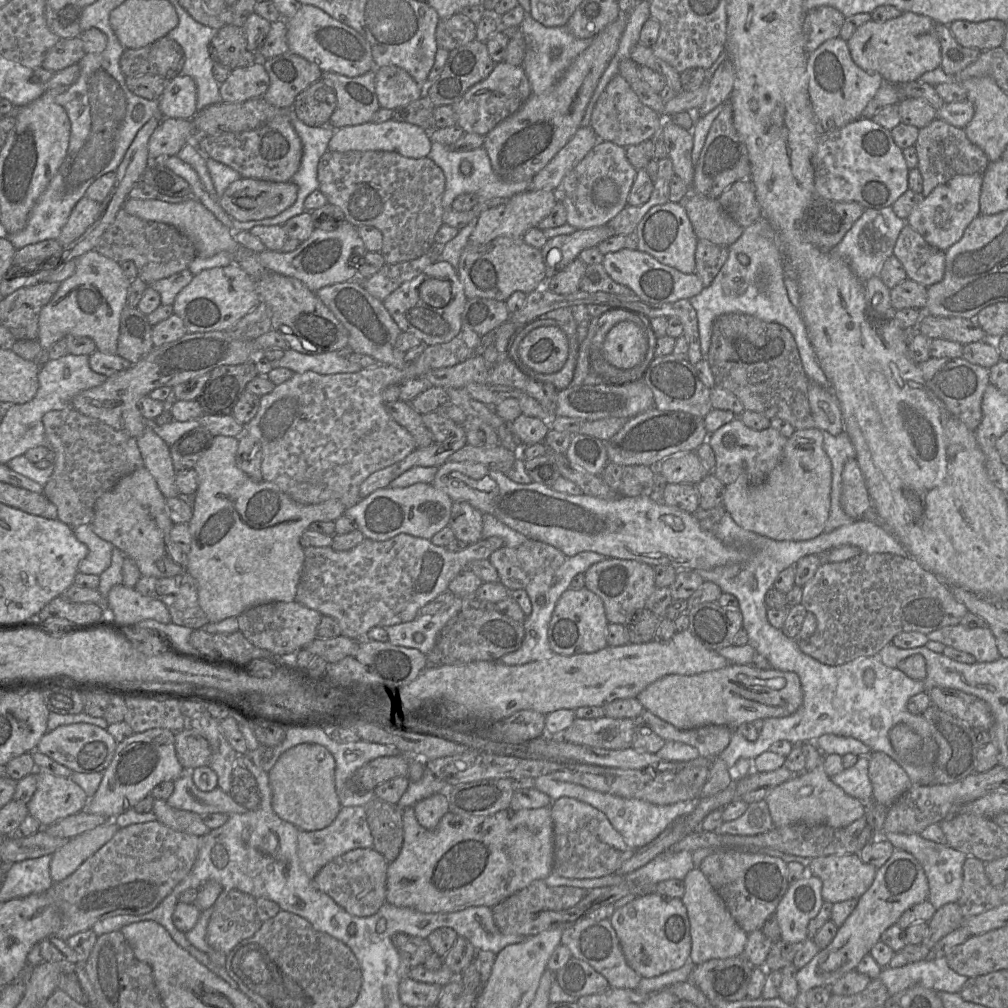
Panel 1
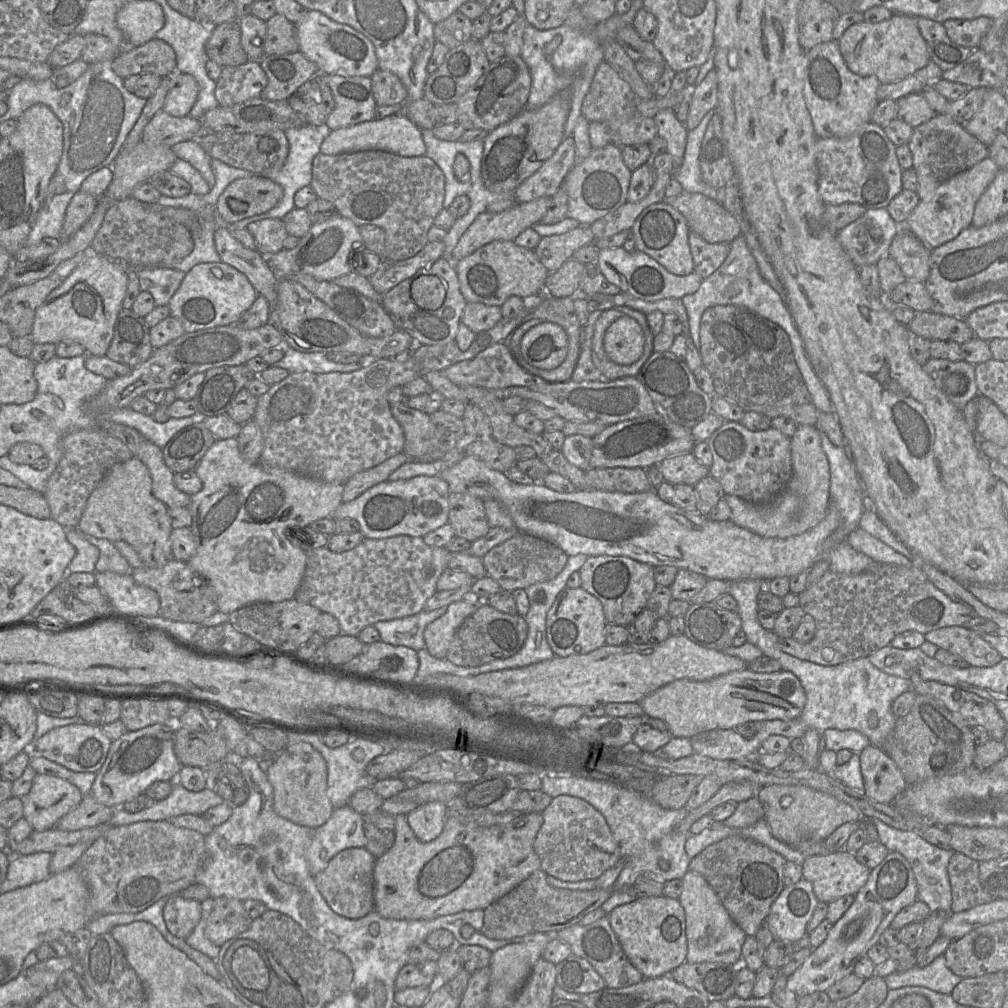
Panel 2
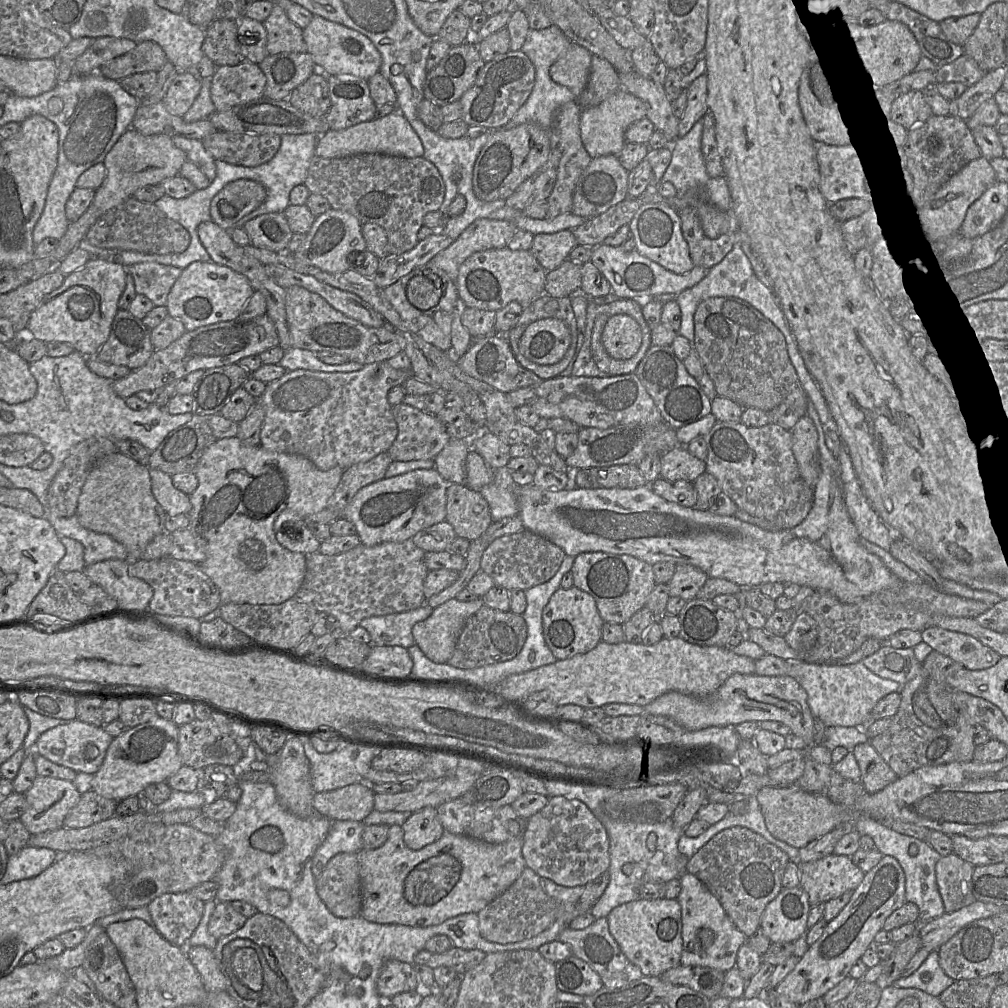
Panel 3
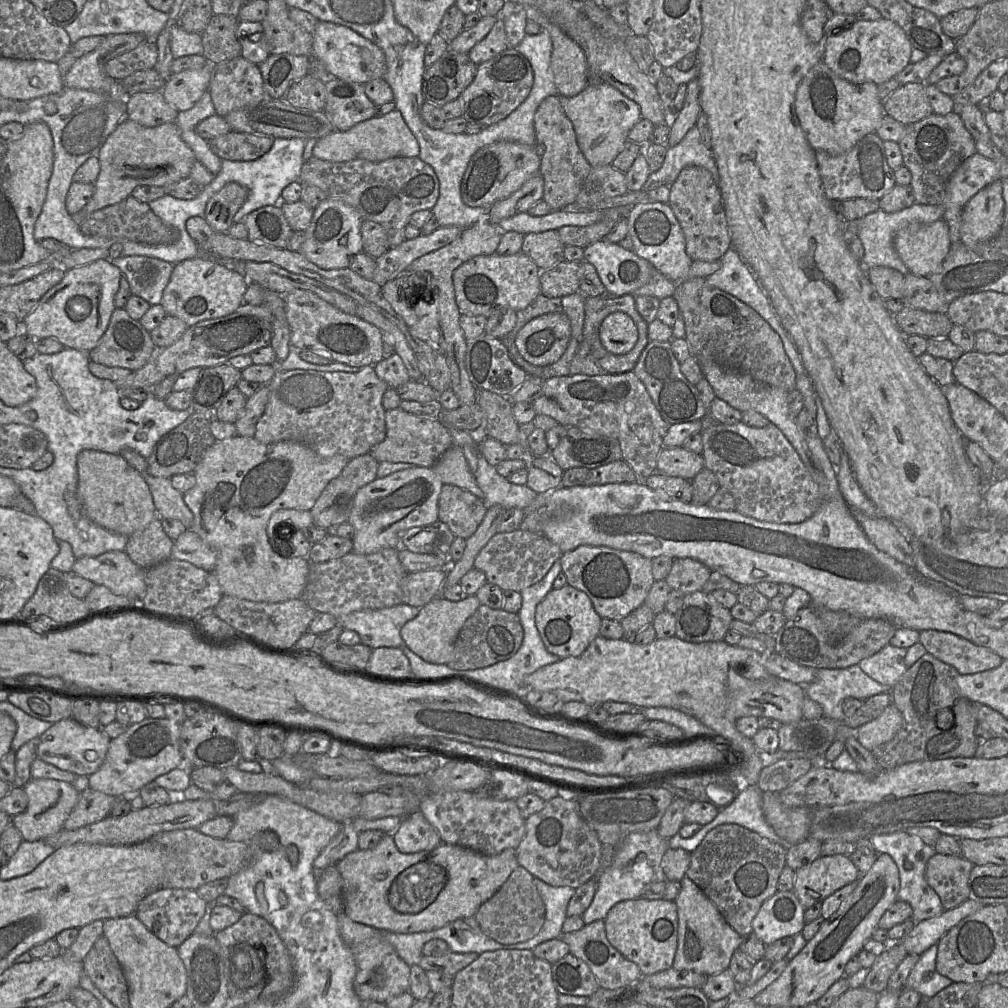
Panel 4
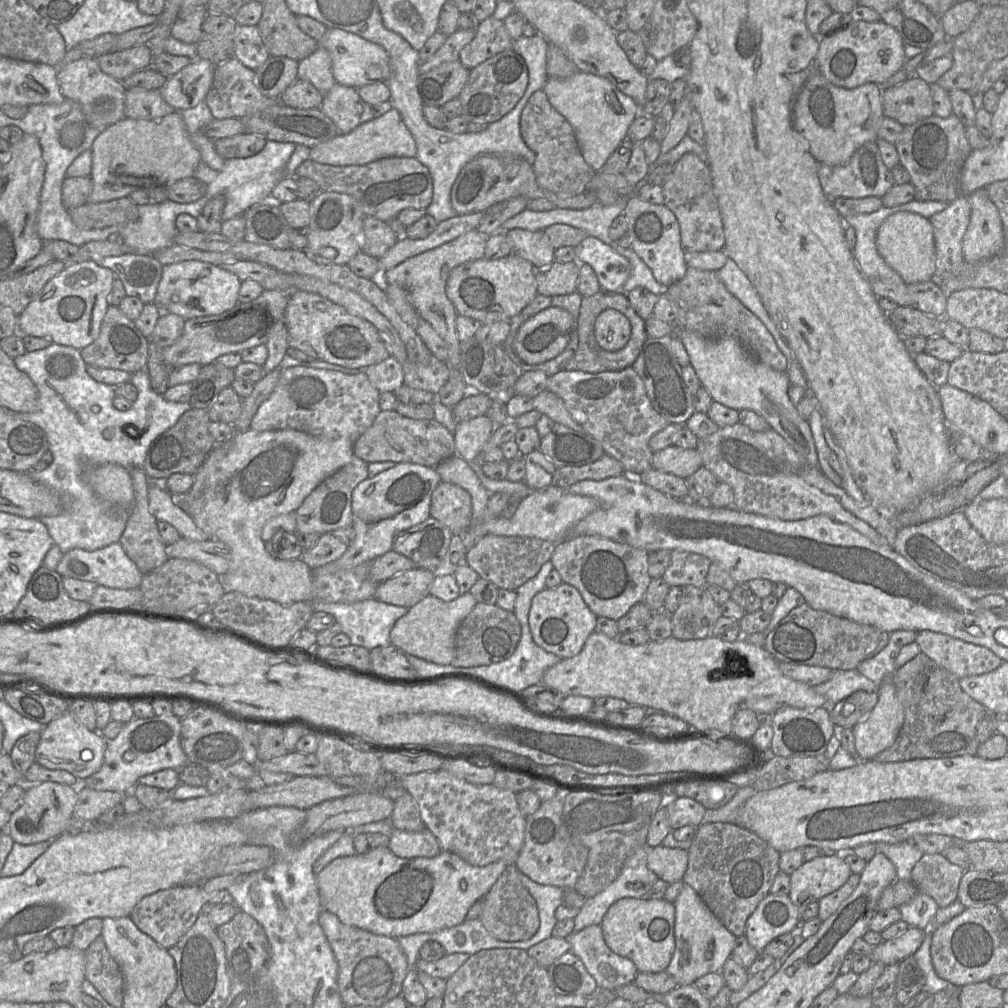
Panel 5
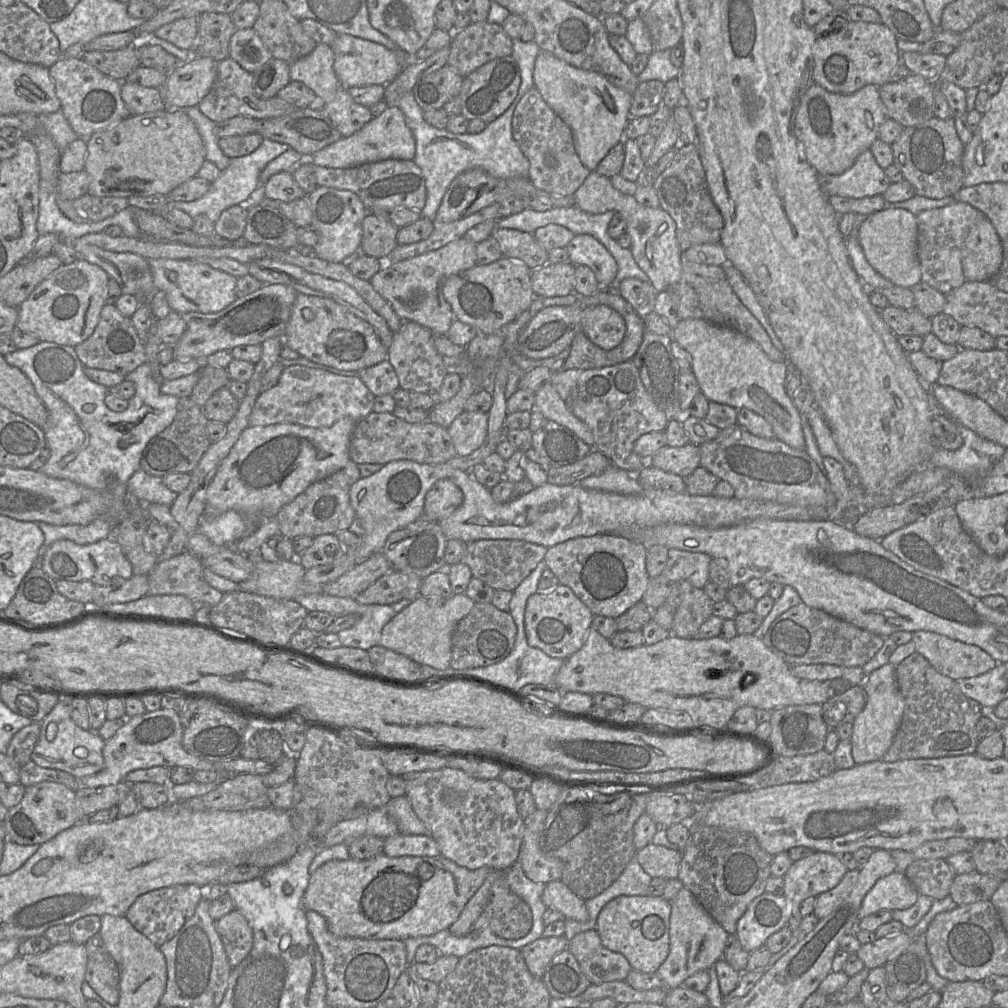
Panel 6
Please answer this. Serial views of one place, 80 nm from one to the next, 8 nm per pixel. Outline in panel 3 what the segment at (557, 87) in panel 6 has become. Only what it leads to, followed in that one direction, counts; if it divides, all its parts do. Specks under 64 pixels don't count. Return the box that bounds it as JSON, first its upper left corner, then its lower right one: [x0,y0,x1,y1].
[580,91,646,158]

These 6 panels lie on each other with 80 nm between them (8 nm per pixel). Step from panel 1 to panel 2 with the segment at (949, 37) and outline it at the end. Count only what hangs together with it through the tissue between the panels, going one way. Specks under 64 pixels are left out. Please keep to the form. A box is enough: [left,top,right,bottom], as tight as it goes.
[915,17,973,70]

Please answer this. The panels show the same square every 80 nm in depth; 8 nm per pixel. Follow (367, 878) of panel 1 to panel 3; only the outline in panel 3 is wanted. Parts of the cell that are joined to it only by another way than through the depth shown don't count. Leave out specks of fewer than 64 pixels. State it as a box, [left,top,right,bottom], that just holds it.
[316,853,362,916]

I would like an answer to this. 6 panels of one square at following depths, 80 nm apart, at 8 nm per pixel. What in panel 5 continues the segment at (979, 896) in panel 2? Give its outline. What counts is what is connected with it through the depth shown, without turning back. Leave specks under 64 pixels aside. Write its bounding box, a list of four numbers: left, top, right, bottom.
[911,853,964,907]

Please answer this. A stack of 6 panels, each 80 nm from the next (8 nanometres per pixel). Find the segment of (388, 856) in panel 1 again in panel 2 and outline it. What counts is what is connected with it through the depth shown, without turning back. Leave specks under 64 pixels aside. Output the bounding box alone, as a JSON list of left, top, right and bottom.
[363,811,395,858]

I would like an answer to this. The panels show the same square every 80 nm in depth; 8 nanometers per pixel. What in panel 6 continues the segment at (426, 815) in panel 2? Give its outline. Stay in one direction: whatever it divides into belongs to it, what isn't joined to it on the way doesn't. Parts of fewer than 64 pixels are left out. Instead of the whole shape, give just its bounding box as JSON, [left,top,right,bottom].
[383,834,440,858]

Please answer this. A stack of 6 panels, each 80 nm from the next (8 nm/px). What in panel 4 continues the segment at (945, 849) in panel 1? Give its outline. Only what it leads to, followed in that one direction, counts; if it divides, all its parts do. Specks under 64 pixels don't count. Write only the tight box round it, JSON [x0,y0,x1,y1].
[870,831,944,925]

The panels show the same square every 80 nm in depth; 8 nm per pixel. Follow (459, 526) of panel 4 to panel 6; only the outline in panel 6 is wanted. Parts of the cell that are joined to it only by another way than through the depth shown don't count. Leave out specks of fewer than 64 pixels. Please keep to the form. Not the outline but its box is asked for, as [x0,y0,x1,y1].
[424,478,462,521]

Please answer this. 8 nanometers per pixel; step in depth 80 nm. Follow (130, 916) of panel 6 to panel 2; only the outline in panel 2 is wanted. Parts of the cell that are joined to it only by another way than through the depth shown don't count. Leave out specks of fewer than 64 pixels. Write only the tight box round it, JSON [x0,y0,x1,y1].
[163,893,201,940]

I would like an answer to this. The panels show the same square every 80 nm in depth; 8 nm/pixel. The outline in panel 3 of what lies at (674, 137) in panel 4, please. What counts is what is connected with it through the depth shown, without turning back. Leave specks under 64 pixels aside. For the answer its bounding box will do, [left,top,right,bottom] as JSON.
[678,75,709,138]

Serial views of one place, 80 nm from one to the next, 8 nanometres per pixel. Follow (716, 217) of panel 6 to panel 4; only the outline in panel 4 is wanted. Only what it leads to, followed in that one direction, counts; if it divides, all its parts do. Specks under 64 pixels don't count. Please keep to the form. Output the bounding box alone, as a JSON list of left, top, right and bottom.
[668,166,732,261]

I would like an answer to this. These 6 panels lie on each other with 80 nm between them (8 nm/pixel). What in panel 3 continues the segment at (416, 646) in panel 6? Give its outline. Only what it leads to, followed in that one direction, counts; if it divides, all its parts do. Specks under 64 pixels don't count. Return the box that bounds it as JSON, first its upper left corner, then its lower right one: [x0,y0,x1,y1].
[413,598,483,663]

